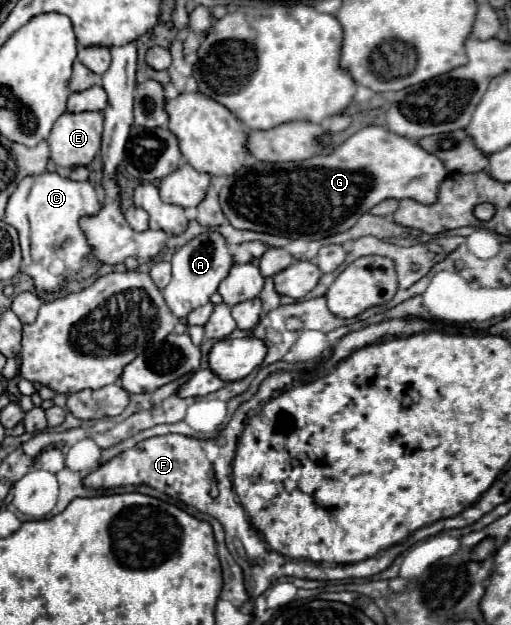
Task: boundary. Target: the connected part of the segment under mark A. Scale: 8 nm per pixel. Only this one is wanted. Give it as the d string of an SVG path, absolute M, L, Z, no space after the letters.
M207 230L199 236L195 236L185 246L177 248L171 258L171 266L173 266L173 278L165 286L165 290L161 290L161 294L163 294L169 310L177 318L185 318L191 310L207 304L211 294L217 292L219 282L229 274L229 270L233 266L233 254L229 252L229 244L223 238L223 234L219 234L217 230Z

